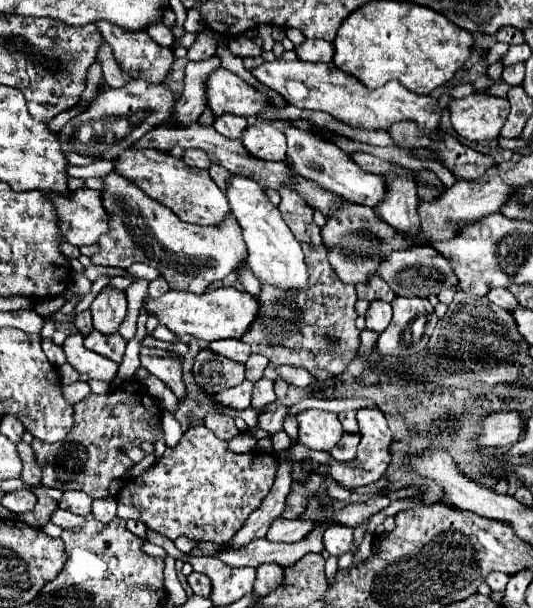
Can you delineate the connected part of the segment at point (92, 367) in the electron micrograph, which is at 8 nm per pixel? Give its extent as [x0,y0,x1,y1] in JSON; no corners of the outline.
[64,332,118,382]

